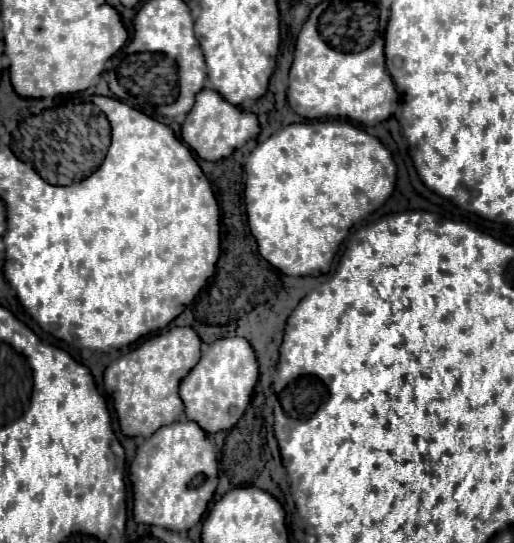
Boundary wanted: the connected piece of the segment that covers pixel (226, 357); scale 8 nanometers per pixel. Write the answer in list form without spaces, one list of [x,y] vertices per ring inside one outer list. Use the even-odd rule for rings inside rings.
[[[239,336],[215,340],[201,356],[199,364],[181,382],[181,400],[185,414],[195,420],[207,434],[233,428],[249,406],[253,388],[259,380],[259,364],[251,344]]]

